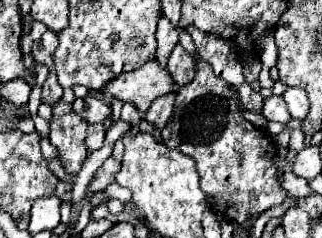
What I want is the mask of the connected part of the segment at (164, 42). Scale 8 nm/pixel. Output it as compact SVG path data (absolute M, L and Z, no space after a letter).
M161 16L159 26L157 26L157 42L159 42L157 62L165 68L165 60L169 60L169 52L173 50L173 44L179 42L177 30L175 30L173 24L169 22L169 18L165 18L165 16Z

